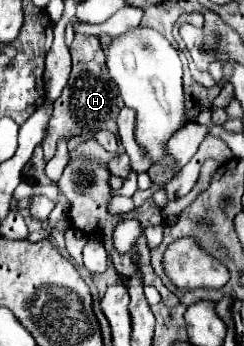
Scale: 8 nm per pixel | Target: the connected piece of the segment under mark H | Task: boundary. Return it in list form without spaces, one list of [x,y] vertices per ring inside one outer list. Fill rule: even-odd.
[[[75,34],[73,44],[69,46],[71,60],[73,60],[73,70],[69,76],[67,86],[63,88],[63,94],[55,100],[55,112],[49,122],[49,132],[47,138],[43,140],[43,150],[45,150],[45,160],[51,160],[55,154],[55,144],[63,136],[81,136],[87,132],[97,132],[97,130],[111,130],[117,132],[115,118],[117,110],[123,108],[121,96],[117,94],[117,86],[109,82],[109,74],[105,70],[105,56],[103,48],[97,40],[97,36],[89,34]]]

